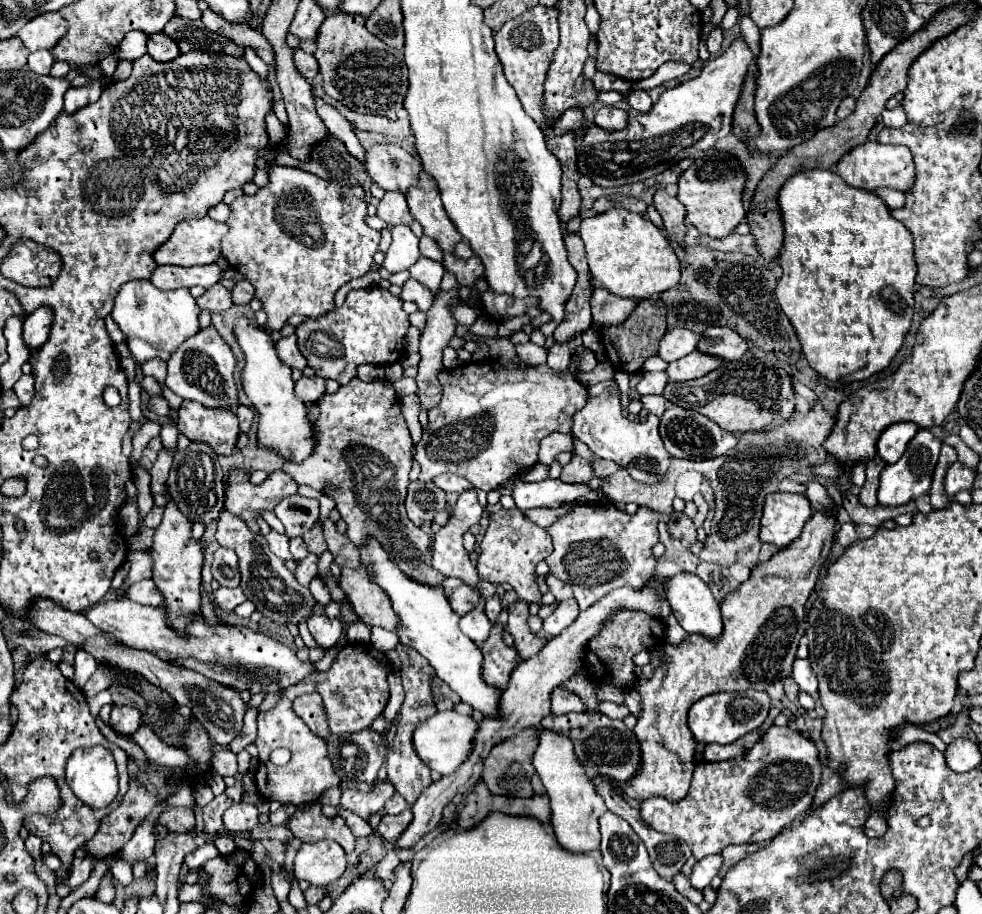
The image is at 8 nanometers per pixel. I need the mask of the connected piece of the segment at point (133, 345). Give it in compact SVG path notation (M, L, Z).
M132 280L124 284L114 300L114 308L110 316L124 332L132 354L128 358L122 358L122 370L126 378L132 380L136 368L142 366L146 360L152 358L168 360L168 356L176 350L176 346L180 346L188 336L194 336L198 332L200 328L198 314L200 308L196 306L196 300L190 296L186 288L164 292L156 288L150 280Z

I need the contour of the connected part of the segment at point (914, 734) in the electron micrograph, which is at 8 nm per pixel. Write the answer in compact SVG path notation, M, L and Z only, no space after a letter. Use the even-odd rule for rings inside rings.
M904 726L900 728L900 736L896 736L896 746L906 746L906 744L912 744L912 742L926 742L934 748L938 748L940 752L946 750L946 744L940 740L938 734L932 734L928 732L926 728L920 728L920 726Z

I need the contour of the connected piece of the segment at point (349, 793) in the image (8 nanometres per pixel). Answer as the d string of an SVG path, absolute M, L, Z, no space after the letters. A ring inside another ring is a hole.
M376 780L370 792L362 792L362 790L344 790L342 792L342 806L346 810L352 810L354 814L362 816L364 820L368 820L374 812L380 812L384 802L394 794L394 788L390 782L386 780Z

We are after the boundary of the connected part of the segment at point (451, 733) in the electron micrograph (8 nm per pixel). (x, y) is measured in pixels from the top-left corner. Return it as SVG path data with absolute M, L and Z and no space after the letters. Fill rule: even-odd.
M452 710L438 712L416 726L412 742L414 742L418 758L430 770L440 772L444 776L444 774L452 774L468 758L468 754L472 750L472 736L474 736L476 728L478 728L478 724L470 716L462 716L462 714L452 712Z

